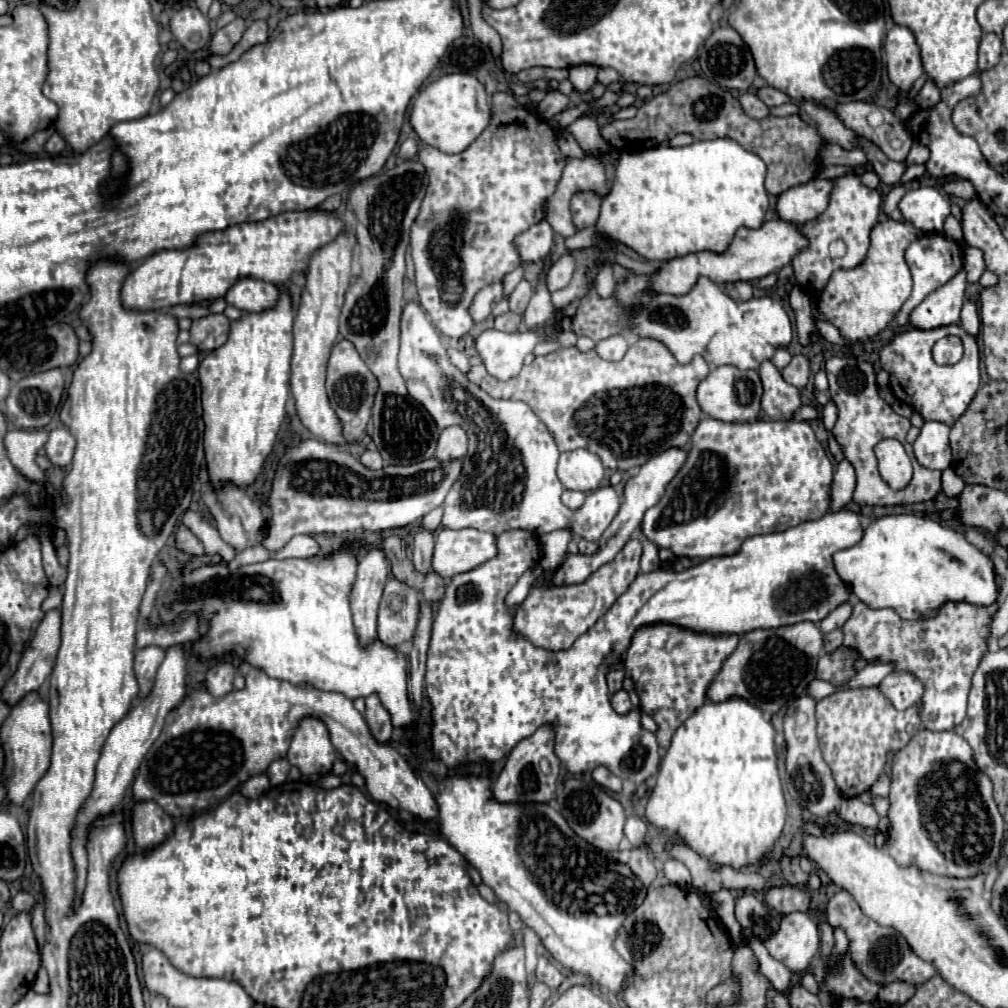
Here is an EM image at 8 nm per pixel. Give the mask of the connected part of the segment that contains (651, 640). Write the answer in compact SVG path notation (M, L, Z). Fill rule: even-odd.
M670 623L642 625L626 651L626 675L634 681L640 697L640 709L658 723L658 743L668 749L674 731L706 703L706 689L714 675L720 671L722 661L738 645L738 635L698 633Z

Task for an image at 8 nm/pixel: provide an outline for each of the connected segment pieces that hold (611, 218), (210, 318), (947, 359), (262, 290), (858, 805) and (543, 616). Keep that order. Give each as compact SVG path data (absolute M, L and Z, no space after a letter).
M732 139L694 141L686 147L660 145L642 153L622 153L612 189L602 199L602 211L596 229L608 239L628 245L648 261L670 261L700 251L724 253L740 227L758 229L764 223L768 209L764 177L764 161Z
M206 315L192 321L190 327L190 343L198 351L212 351L226 343L230 331L230 319L224 315Z
M948 335L932 347L932 357L938 365L954 365L962 357L962 341L954 335Z
M242 277L224 295L224 301L228 305L238 307L240 311L270 309L270 307L274 307L276 299L278 299L278 289L272 283L260 281L260 279L254 279L254 277Z
M846 801L838 817L860 827L878 827L878 821L880 821L874 805L864 803L864 801Z
M630 539L626 547L596 573L588 577L582 585L572 587L534 587L524 599L514 615L514 633L532 641L532 645L548 651L568 649L582 633L586 633L606 611L616 603L616 599L628 589L628 585L640 573L642 545L638 539Z

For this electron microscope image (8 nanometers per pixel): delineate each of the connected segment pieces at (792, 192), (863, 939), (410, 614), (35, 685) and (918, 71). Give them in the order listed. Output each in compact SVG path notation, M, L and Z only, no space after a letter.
M814 179L806 185L796 185L784 191L776 203L778 217L796 225L816 219L828 207L832 187L832 179Z
M838 891L832 895L832 899L828 901L828 907L826 907L826 917L828 917L830 927L844 929L844 933L850 941L848 953L856 961L856 967L860 969L860 973L864 973L864 977L868 977L868 981L876 981L878 985L888 985L894 981L920 985L936 975L936 969L930 963L922 961L896 929L882 927L876 921L872 921L870 917L866 917L848 891Z
M390 579L378 611L378 639L390 647L412 641L420 617L420 593L406 583Z
M52 609L52 611L46 611L40 627L36 629L34 633L34 639L30 641L28 649L24 651L24 657L20 659L18 663L18 669L16 673L8 679L8 683L4 685L2 689L2 699L8 703L8 705L14 705L18 703L26 693L30 691L36 691L42 687L42 683L48 679L48 675L52 673L54 669L54 661L56 661L56 653L60 649L60 625L62 625L62 617L60 617L60 609Z
M894 25L884 41L886 53L886 69L890 81L906 91L918 77L922 77L922 61L920 47L916 43L914 33L908 27Z

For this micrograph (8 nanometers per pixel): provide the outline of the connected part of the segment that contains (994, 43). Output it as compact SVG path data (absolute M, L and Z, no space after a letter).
M986 33L978 49L978 71L994 67L1000 61L1000 55L1002 55L1002 39L996 33Z

